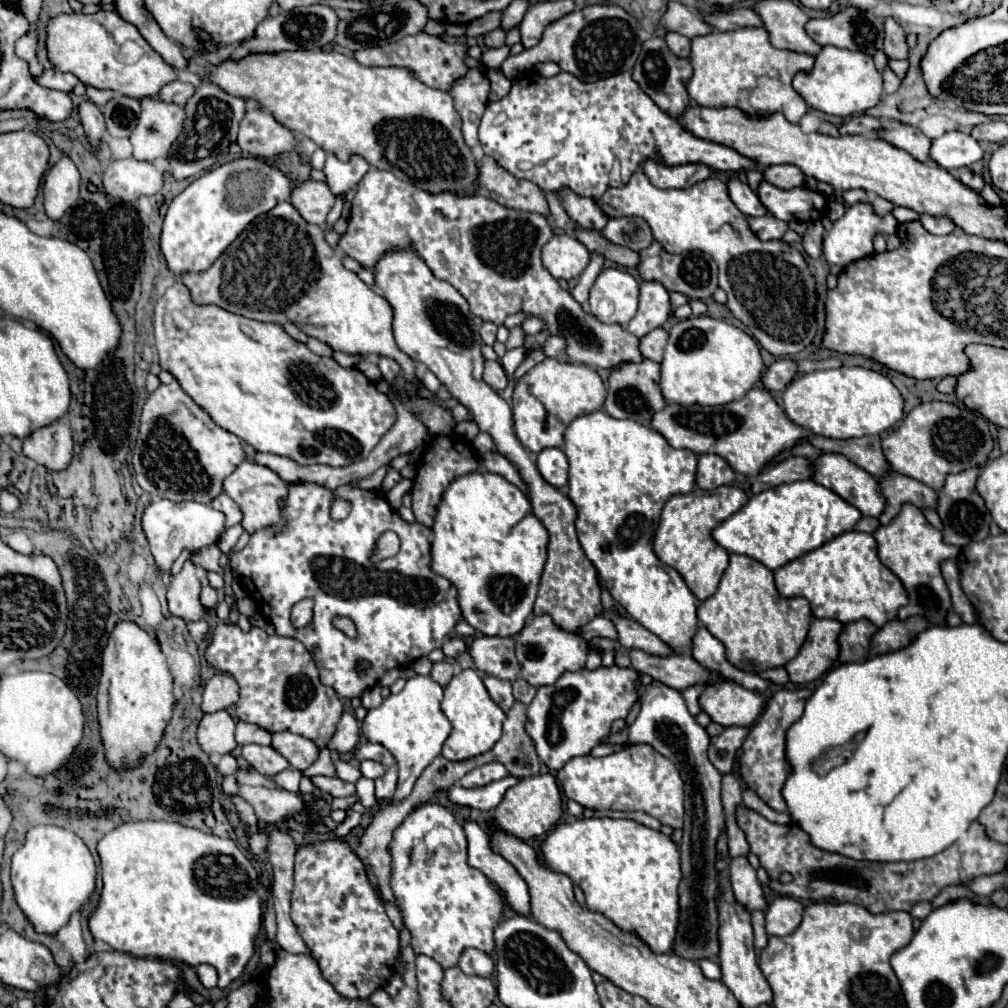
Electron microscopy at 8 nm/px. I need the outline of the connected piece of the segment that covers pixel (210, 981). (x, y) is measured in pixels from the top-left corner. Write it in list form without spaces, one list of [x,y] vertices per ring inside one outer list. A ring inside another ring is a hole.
[[[204,963],[204,965],[198,965],[196,967],[196,972],[199,981],[204,987],[211,989],[217,986],[218,975],[214,967],[208,967],[208,965]]]

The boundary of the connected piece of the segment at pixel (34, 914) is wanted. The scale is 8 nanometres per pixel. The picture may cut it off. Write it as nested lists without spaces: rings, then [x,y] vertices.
[[[56,825],[28,829],[24,845],[12,857],[12,885],[16,901],[36,931],[54,935],[94,891],[96,865],[84,841]]]

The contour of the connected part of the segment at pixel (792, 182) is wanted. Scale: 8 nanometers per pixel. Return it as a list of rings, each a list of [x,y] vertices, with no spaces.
[[[770,165],[764,169],[764,179],[778,189],[792,189],[804,185],[804,173],[796,165]]]

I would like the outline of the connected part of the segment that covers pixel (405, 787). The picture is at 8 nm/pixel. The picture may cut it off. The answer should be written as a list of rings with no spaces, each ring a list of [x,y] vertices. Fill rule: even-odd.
[[[416,675],[406,681],[406,687],[400,693],[390,695],[388,699],[384,699],[380,707],[368,711],[362,723],[362,733],[370,743],[380,743],[394,755],[400,775],[394,797],[378,801],[378,805],[372,811],[376,811],[388,801],[400,801],[408,797],[422,771],[440,755],[442,745],[452,731],[450,721],[440,711],[442,697],[444,697],[442,687],[436,681],[432,681],[430,675]]]

